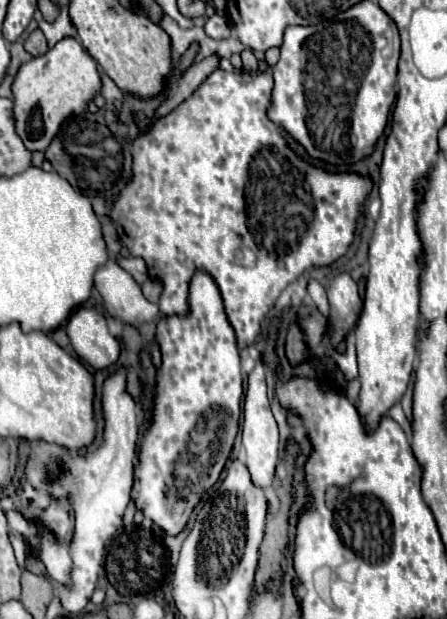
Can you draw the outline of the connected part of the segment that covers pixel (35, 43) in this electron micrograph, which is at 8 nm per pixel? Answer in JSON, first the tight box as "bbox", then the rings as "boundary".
{"bbox":[23,29,47,57],"boundary":[[[35,29],[35,31],[25,39],[25,43],[23,43],[23,45],[25,45],[25,51],[27,51],[27,53],[31,53],[33,57],[47,53],[47,41],[45,41],[45,37],[43,37],[41,29]]]}

